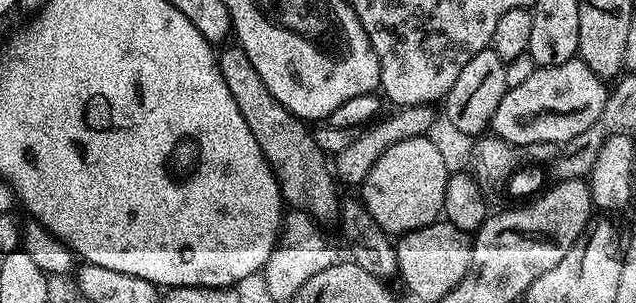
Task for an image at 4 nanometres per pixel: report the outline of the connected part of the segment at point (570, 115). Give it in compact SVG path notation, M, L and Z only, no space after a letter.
M580 59L537 67L525 83L507 90L501 103L497 103L490 128L494 136L514 145L553 143L558 146L573 139L573 135L581 135L581 131L589 131L589 127L597 123L609 96L603 85L604 78L595 76Z

